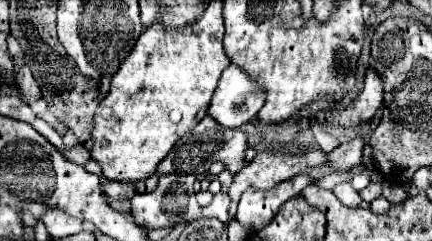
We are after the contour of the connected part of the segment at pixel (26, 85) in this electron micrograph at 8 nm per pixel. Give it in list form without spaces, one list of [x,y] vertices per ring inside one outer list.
[[[28,66],[20,68],[20,72],[16,76],[16,88],[20,90],[22,96],[40,96],[40,86],[36,84]]]

